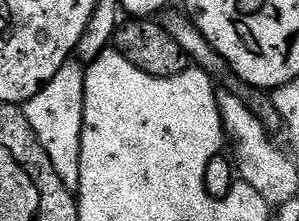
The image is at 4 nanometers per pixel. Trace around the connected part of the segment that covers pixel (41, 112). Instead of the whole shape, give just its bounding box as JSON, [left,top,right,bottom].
[22,59,86,191]

